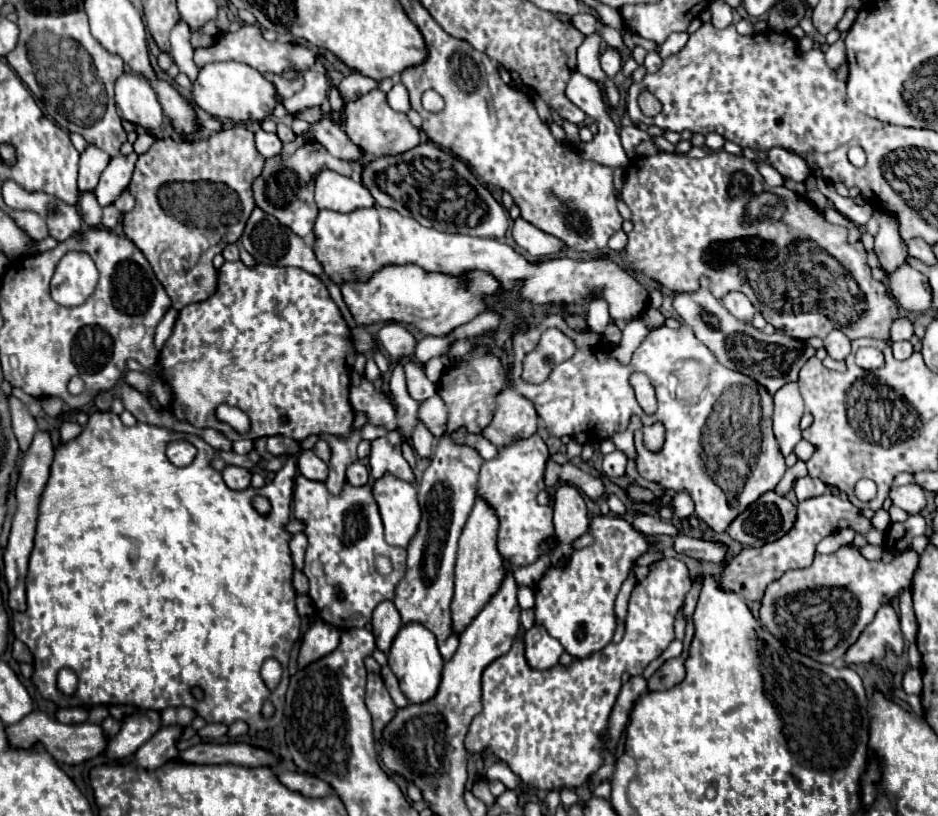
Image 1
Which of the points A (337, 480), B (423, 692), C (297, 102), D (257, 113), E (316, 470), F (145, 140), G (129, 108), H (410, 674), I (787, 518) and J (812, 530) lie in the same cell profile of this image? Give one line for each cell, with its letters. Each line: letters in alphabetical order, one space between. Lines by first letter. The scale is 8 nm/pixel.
A
B H
C
D
E
F
G
I
J

